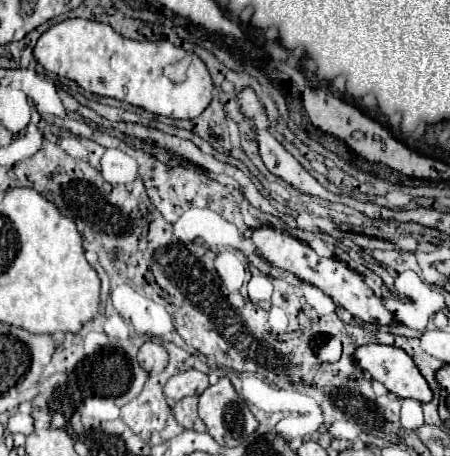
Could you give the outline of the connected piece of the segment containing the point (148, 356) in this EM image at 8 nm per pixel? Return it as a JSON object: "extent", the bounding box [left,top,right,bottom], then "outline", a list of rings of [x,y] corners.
{"extent":[138,341,168,371],"outline":[[[146,341],[138,351],[138,363],[146,371],[162,371],[168,365],[168,351],[158,341]]]}

